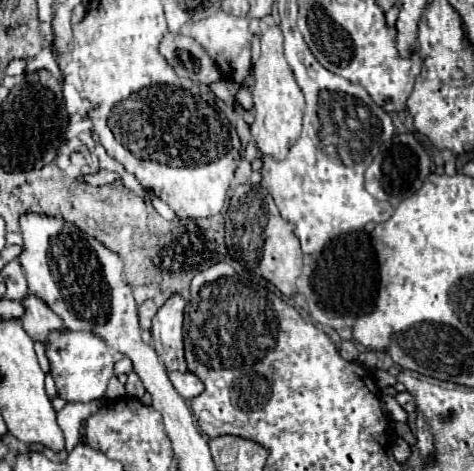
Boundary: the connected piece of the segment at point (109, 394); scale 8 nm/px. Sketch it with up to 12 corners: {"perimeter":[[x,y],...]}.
{"perimeter":[[112,378],[106,390],[108,400],[126,396],[124,386]]}

